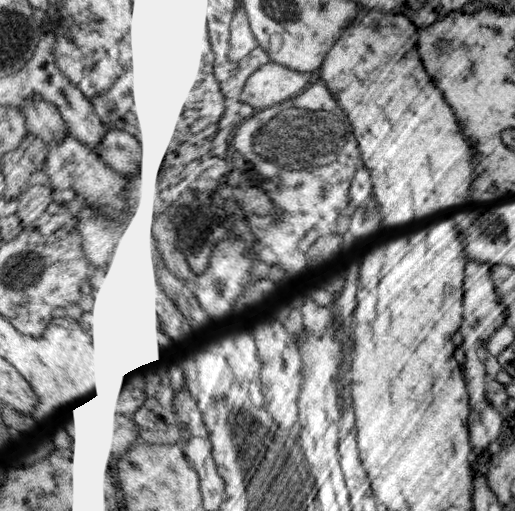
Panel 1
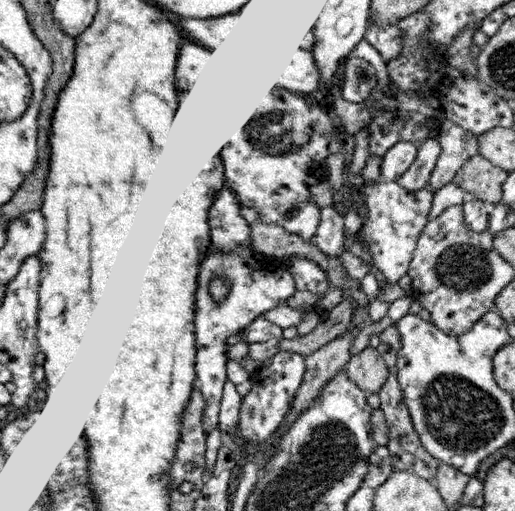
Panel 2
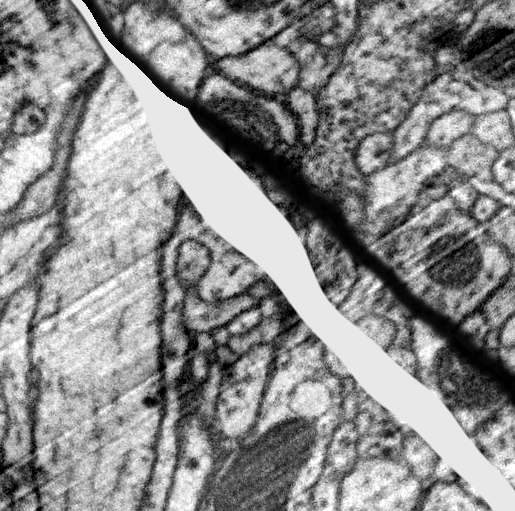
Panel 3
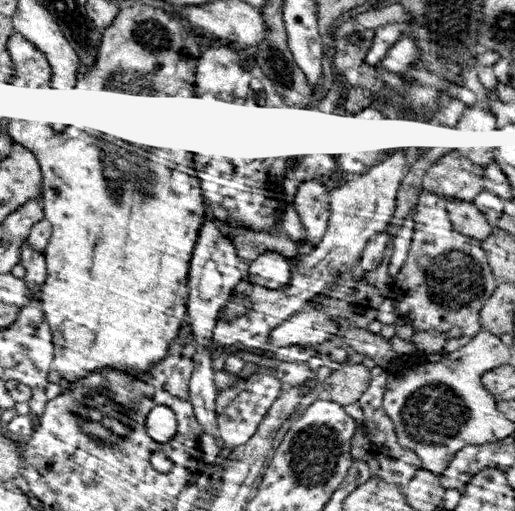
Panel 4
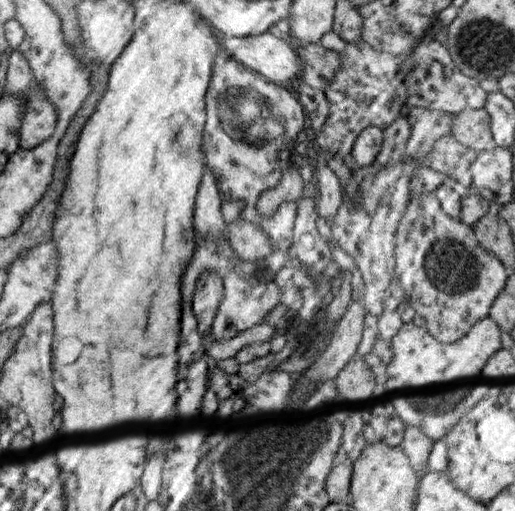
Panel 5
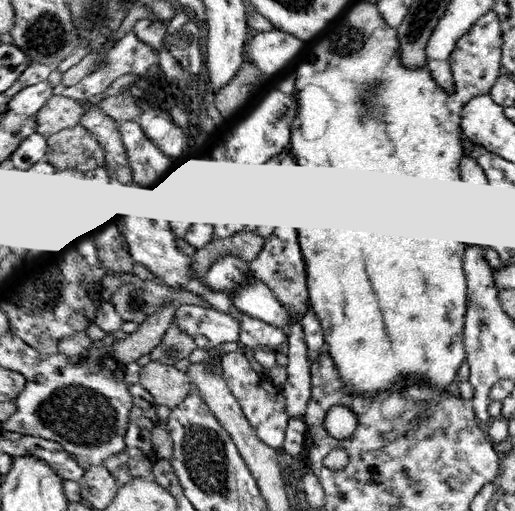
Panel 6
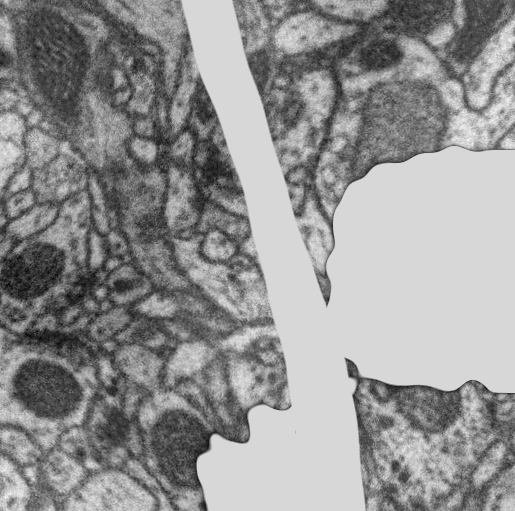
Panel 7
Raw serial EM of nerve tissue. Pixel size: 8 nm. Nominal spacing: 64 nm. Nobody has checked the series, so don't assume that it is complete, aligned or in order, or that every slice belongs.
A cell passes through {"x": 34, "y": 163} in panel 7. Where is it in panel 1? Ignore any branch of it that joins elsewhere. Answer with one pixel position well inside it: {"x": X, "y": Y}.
{"x": 5, "y": 129}

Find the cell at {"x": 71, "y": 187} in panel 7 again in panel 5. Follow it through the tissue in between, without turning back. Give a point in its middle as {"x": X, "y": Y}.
{"x": 447, "y": 155}

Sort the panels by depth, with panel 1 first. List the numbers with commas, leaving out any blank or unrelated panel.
1, 3, 5, 2, 6, 4, 7

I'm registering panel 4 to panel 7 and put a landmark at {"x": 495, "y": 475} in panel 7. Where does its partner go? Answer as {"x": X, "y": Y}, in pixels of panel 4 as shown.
{"x": 35, "y": 495}

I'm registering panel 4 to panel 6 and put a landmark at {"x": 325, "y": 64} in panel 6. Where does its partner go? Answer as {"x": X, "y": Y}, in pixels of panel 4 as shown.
{"x": 170, "y": 59}

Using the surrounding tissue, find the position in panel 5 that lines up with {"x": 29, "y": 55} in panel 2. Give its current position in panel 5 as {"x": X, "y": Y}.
{"x": 64, "y": 81}

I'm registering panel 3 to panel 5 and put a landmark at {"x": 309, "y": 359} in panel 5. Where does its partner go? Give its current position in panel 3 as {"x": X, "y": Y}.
{"x": 298, "y": 331}

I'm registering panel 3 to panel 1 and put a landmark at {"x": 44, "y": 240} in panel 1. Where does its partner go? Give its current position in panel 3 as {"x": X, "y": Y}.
{"x": 439, "y": 224}

